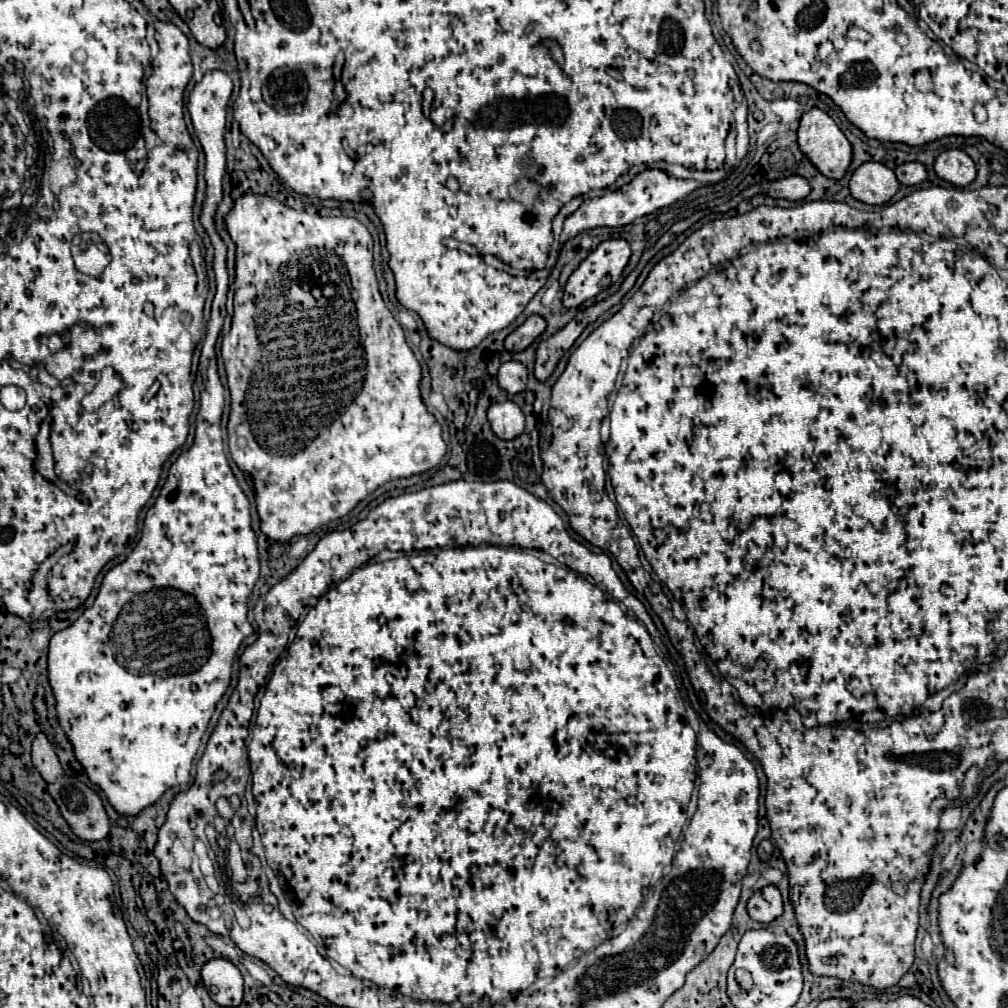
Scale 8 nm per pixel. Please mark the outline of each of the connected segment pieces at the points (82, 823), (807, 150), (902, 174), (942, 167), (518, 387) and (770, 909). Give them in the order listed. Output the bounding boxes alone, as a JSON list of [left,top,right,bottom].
[[31,733,110,842],[798,108,852,180],[894,162,926,186],[934,150,976,186],[498,360,528,394],[746,886,782,922]]

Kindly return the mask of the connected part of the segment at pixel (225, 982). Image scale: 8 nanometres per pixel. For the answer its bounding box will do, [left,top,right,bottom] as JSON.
[202,958,242,1006]

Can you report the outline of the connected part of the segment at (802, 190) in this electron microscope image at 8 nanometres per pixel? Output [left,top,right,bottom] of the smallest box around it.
[768,176,810,200]

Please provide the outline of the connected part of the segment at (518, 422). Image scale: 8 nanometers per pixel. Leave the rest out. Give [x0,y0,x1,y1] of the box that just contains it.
[488,402,524,440]

